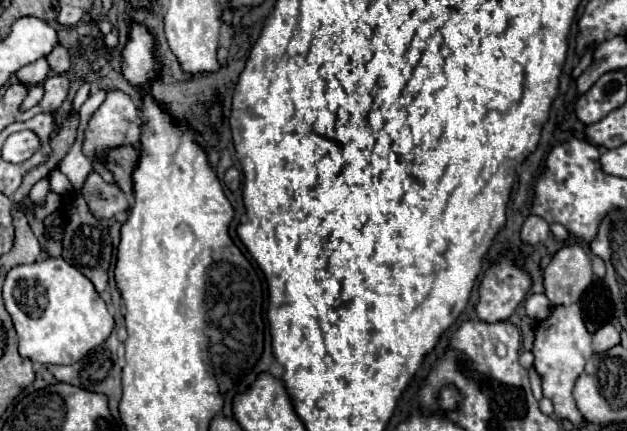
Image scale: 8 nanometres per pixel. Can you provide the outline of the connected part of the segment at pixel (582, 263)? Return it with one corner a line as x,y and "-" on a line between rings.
569,242
559,248
543,270
545,296
553,306
577,302
591,280
591,258
579,242

